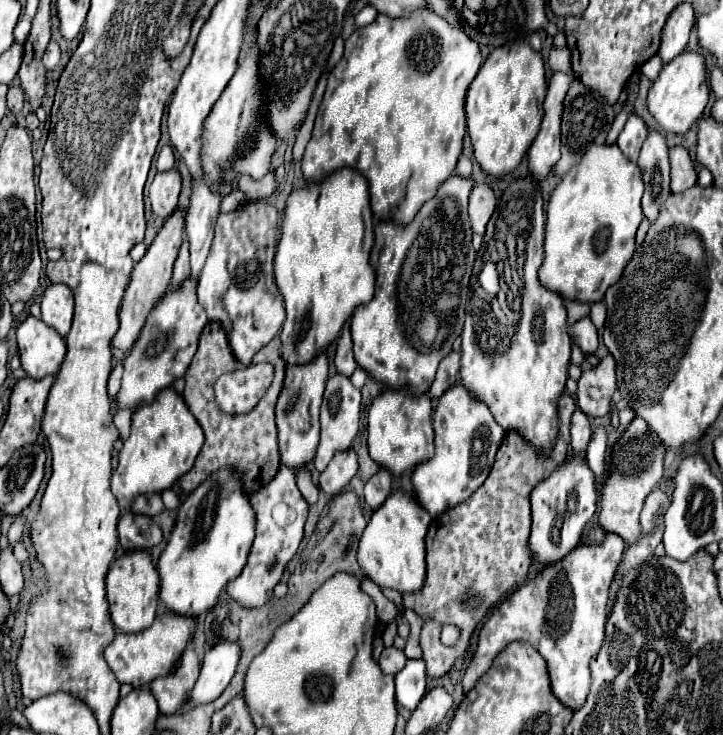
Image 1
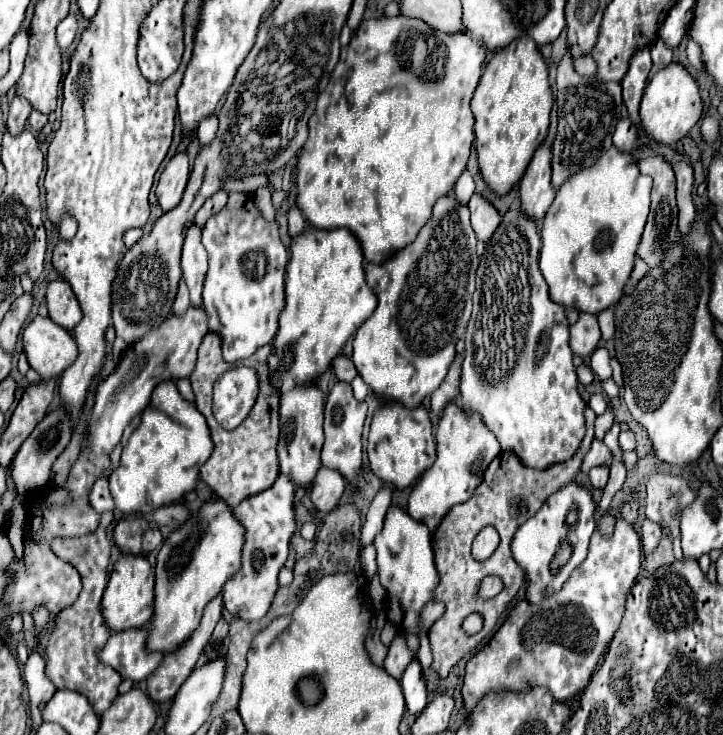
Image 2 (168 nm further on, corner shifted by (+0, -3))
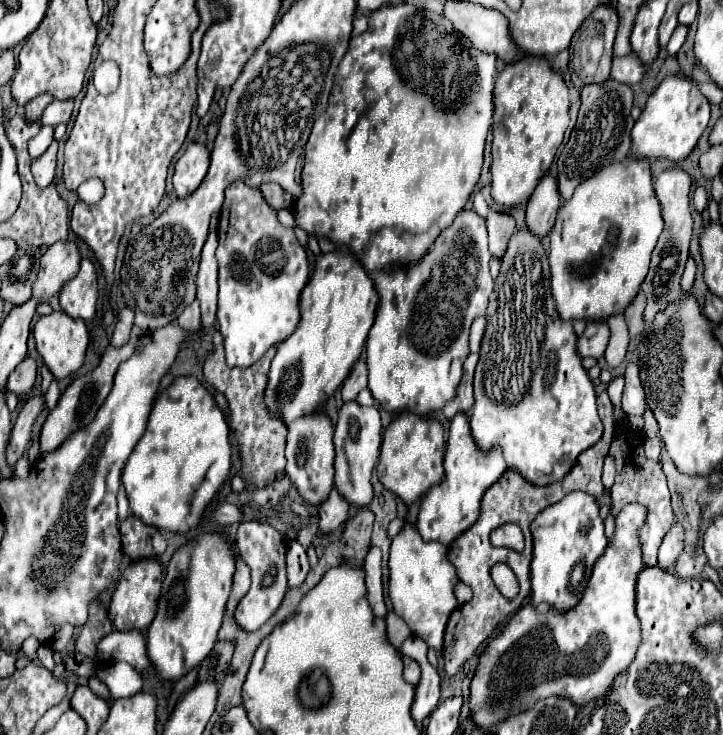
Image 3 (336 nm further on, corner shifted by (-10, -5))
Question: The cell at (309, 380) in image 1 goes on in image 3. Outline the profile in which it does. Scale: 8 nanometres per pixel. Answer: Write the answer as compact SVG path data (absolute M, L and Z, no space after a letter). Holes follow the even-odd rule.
M326 414L304 416L304 420L294 420L288 424L288 442L286 442L286 474L296 484L300 498L310 506L320 506L330 490L334 488L334 428Z

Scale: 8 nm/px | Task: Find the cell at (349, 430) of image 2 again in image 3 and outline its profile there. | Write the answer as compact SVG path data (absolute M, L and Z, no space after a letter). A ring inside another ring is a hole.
M346 402L338 410L338 422L334 432L336 446L336 490L340 496L354 506L368 506L372 502L372 470L378 460L378 450L382 444L382 422L376 406L360 406L356 402Z

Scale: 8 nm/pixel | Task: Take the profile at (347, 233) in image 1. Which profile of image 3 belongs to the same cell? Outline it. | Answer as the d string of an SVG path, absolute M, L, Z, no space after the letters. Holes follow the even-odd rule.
M330 252L316 258L310 284L302 292L302 320L292 336L278 344L270 364L264 404L274 418L286 424L324 408L340 384L348 378L354 362L364 350L364 342L374 324L378 296L366 270L352 254Z

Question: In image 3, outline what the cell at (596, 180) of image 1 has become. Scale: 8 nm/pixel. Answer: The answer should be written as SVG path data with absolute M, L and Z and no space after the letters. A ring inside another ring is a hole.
M628 156L620 164L612 164L608 168L602 168L600 172L596 172L596 176L592 176L592 180L584 180L584 184L580 184L580 188L576 188L572 200L564 202L564 206L560 208L556 224L554 224L552 234L550 234L548 260L550 260L550 272L552 272L552 296L554 296L556 310L558 310L560 318L562 320L584 320L584 318L586 320L606 320L606 318L610 318L614 314L622 314L626 310L626 306L636 298L636 294L640 290L640 284L644 282L644 278L648 274L650 254L652 254L662 230L664 230L664 222L662 222L662 216L660 216L660 204L658 204L658 200L654 196L648 160L636 160L636 158Z

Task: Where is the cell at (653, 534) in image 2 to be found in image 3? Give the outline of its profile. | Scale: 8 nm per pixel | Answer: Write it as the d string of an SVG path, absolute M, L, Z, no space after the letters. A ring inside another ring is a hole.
M678 524L678 526L672 526L670 532L662 540L662 546L658 550L658 566L662 570L674 568L682 550L684 550L684 528L680 528Z

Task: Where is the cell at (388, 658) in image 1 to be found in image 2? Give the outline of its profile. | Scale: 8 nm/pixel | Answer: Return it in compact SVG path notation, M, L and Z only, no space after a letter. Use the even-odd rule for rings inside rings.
M398 632L392 640L392 644L388 646L388 656L384 660L384 670L392 676L392 678L400 678L402 672L406 670L406 666L412 662L412 650L406 644L406 638L402 632Z

